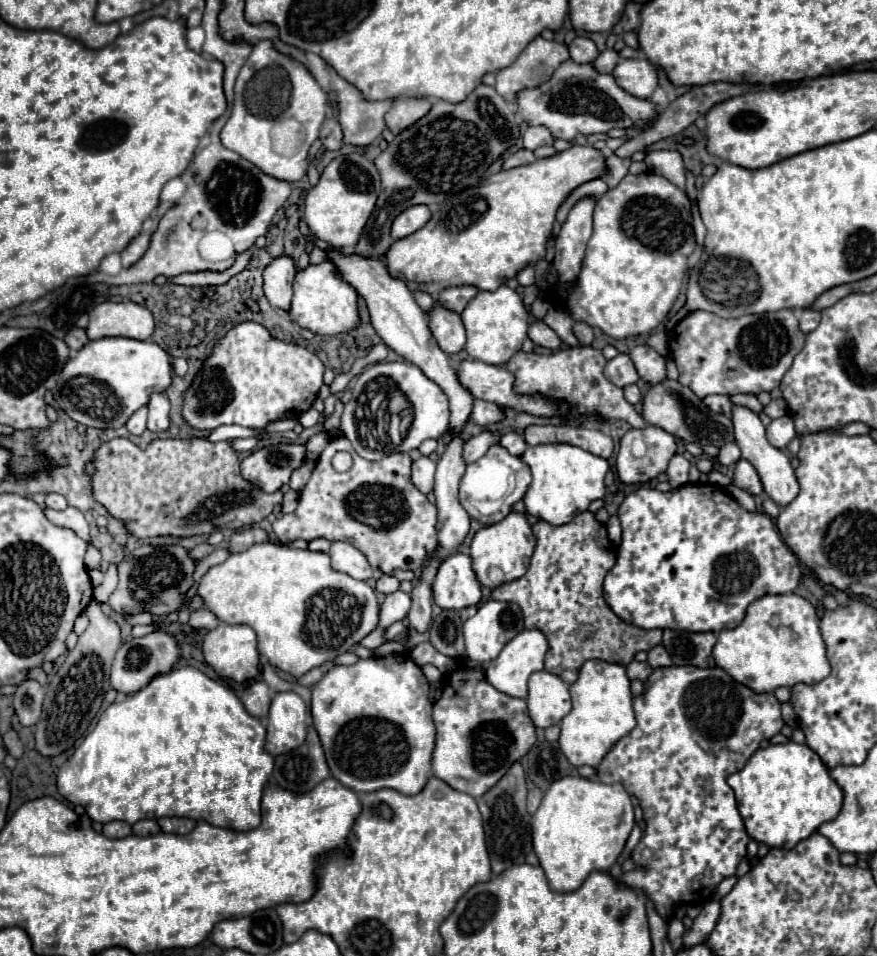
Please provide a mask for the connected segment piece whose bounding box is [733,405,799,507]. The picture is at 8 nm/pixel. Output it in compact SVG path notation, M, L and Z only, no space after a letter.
M737 407L733 411L733 425L735 425L735 443L741 449L741 457L747 459L759 473L761 483L763 483L763 491L767 497L771 497L779 507L789 505L797 495L799 495L799 483L795 477L795 471L791 467L789 457L785 455L785 451L773 447L767 437L765 437L765 425L761 423L759 415L749 411L747 407Z

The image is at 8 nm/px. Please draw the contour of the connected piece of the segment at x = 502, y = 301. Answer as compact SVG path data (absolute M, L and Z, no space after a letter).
M501 285L497 291L479 291L479 295L463 309L461 319L467 329L465 351L469 357L499 367L505 367L507 361L521 349L529 327L529 313L521 297L507 285Z

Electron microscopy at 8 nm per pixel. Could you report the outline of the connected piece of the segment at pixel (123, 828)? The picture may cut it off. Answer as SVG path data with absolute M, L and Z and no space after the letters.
M111 821L111 823L105 823L103 835L111 837L111 839L127 837L127 835L131 835L131 825L129 825L129 823L123 823L123 821Z

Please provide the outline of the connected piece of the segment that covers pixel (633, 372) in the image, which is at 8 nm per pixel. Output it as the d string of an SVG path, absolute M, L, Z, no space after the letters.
M619 353L615 359L607 361L605 377L617 387L625 387L625 385L631 385L631 383L639 381L637 369L635 369L633 361L629 359L629 355L625 355L625 353Z

